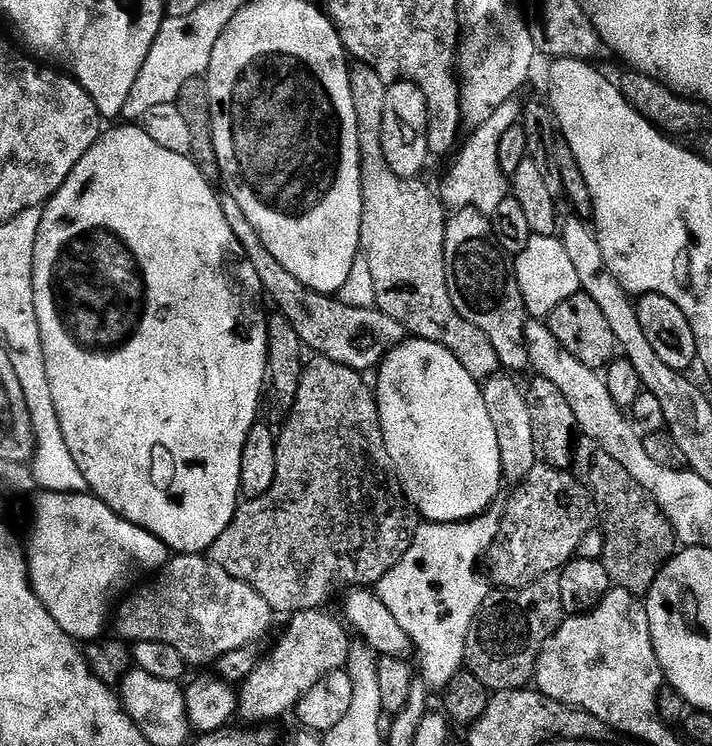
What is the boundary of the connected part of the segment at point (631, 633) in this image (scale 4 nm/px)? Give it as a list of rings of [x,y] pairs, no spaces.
[[[618,584],[592,610],[569,615],[539,656],[534,677],[537,689],[608,724],[630,724],[644,730],[656,720],[683,723],[686,715],[682,707],[664,708],[670,702],[667,696],[675,677],[654,640],[647,603],[637,596],[630,586]]]

